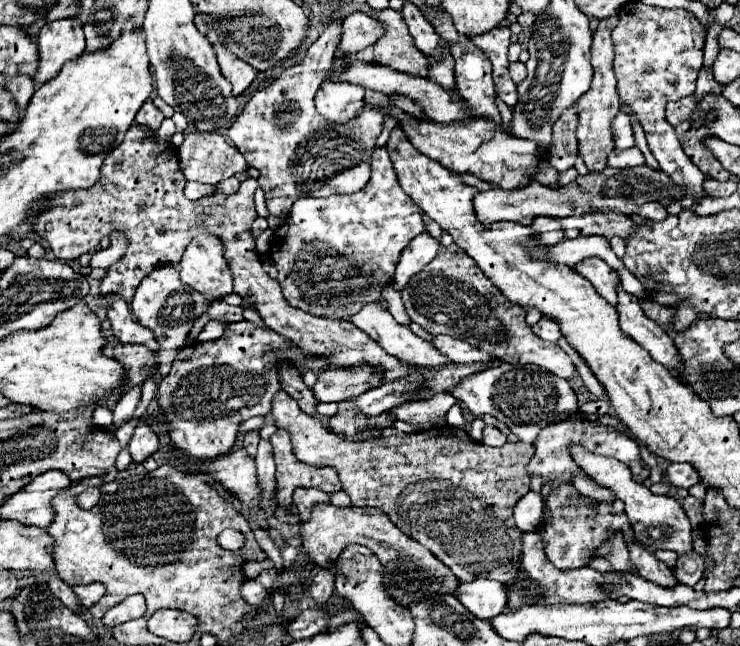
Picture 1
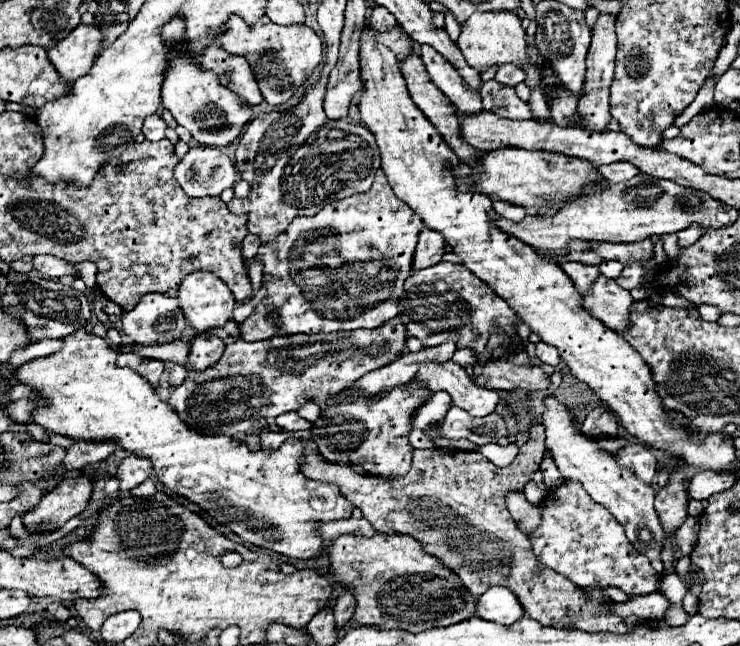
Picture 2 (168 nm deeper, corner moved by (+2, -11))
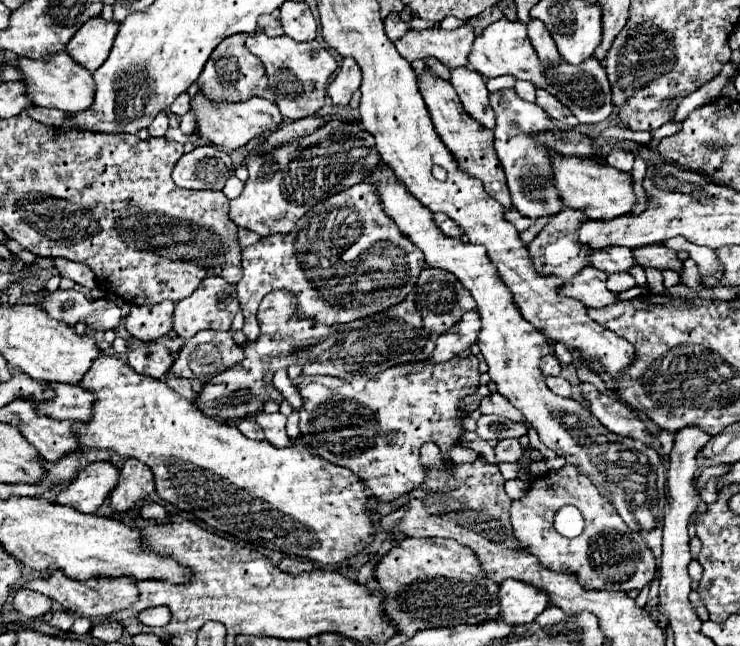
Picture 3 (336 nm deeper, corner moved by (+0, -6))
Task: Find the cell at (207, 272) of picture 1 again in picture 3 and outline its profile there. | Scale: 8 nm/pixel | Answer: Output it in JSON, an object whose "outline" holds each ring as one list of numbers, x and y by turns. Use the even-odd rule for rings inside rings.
{"outline":[[204,278,200,288,196,288,190,298,176,304,172,330,180,338,192,338,200,330,230,330,236,312,238,312,238,298,234,286,228,284,224,278]]}

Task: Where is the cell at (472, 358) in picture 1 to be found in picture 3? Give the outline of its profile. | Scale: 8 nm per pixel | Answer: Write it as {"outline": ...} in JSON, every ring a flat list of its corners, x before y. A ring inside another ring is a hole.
{"outline":[[560,376,558,378,546,378,546,384,554,394,564,396,564,398,572,398,572,386,568,380,564,380]]}

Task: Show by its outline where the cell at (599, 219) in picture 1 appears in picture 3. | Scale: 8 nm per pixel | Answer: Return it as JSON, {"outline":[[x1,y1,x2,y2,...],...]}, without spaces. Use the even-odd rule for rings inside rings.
{"outline":[[652,244,652,246,642,246,634,250,638,264,656,268,656,270,674,270,674,272,682,272,682,260,676,256,676,250,670,250,666,246,660,244]]}

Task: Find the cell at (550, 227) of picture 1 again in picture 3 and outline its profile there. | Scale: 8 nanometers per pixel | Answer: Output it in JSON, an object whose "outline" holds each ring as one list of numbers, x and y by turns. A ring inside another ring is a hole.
{"outline":[[610,246,604,250,592,250,592,262,594,262,594,268,604,270,608,274,628,272,632,266,636,266,632,250,628,250,624,246]]}

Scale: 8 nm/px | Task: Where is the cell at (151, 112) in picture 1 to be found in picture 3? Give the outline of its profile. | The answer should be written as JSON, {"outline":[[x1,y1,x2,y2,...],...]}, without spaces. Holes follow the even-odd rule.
{"outline":[[160,112,154,122,148,126,148,134,150,136,164,136,168,130,168,114,166,112]]}

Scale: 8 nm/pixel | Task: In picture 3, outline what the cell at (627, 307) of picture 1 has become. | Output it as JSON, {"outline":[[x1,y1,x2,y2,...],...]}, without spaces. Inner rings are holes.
{"outline":[[584,268,574,278,564,280,560,294,580,300,588,308,606,308,618,300,616,294,606,288,606,274,596,268]]}

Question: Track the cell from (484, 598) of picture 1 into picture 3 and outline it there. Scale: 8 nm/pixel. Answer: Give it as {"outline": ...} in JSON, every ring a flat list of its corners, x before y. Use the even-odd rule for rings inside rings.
{"outline":[[506,580,500,584,500,608,506,624,528,624,550,604,544,590,522,580]]}

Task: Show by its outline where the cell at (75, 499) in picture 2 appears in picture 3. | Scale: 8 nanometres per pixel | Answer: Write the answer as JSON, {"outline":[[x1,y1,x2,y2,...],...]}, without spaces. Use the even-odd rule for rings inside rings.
{"outline":[[112,462,88,464,78,478,58,494,56,502,84,514,94,514,118,484,120,470]]}

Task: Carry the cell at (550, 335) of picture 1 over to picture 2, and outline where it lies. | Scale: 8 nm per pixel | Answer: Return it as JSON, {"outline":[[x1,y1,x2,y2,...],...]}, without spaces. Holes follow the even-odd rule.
{"outline":[[536,343,536,357,546,363,546,365,558,365,560,363,560,355,558,355,558,349,556,347,550,347,546,343]]}

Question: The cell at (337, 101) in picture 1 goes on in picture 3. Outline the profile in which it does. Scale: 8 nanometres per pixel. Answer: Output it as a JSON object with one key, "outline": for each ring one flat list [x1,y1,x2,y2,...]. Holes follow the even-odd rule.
{"outline":[[344,58,342,66,338,68,338,74,334,76,334,80,328,86,328,96,332,100,334,106,348,106,352,94,360,88,362,82,362,72,356,64,356,60,352,58]]}

